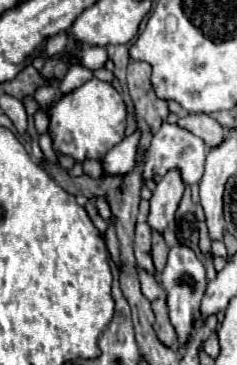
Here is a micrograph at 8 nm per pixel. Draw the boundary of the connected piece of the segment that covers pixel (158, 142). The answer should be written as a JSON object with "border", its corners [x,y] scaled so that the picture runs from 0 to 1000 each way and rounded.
{"border":[[[688,334],[679,351],[662,356],[662,367],[646,367],[646,378],[637,378],[637,400],[629,400],[629,416],[620,416],[603,482],[612,488],[654,488],[662,477],[696,477],[713,460],[764,460],[772,499],[806,510],[806,504],[831,504],[857,482],[865,427],[873,427],[873,400],[840,373],[823,373],[806,362],[781,362],[772,351],[755,351],[738,340]]]}

